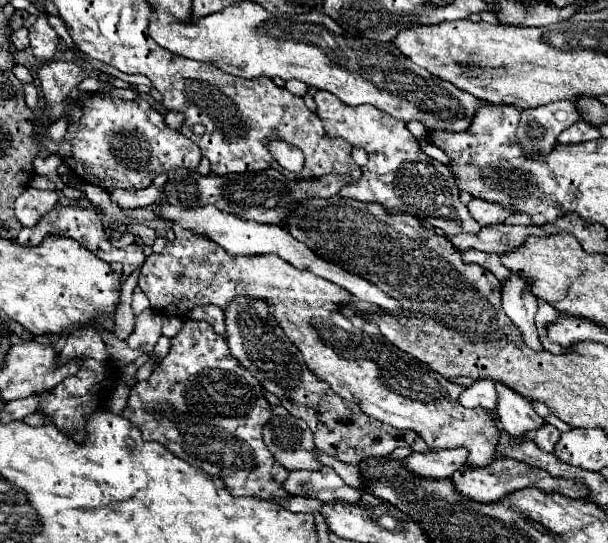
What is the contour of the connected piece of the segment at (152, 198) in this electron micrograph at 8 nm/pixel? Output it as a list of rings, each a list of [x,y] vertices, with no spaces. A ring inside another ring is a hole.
[[[151,184],[145,190],[137,190],[137,192],[125,192],[125,190],[113,190],[111,198],[121,206],[121,208],[143,208],[155,202],[165,200],[163,194],[163,186],[155,186]]]

